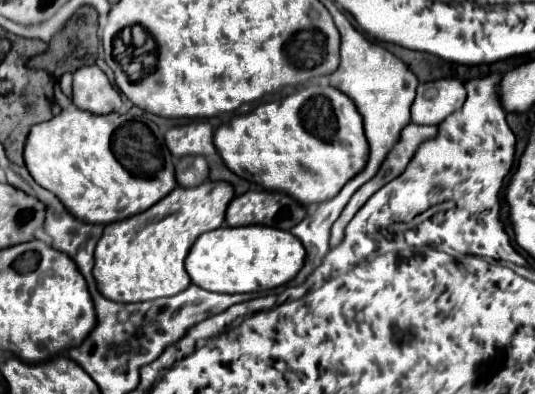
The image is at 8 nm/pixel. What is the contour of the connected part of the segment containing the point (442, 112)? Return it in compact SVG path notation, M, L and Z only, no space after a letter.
M457 78L423 82L419 84L417 98L411 106L411 122L437 126L463 106L465 96L463 82Z

